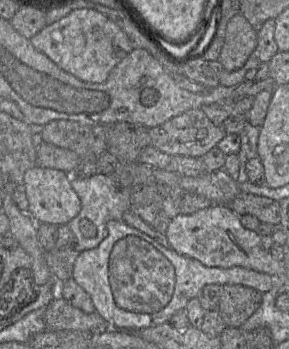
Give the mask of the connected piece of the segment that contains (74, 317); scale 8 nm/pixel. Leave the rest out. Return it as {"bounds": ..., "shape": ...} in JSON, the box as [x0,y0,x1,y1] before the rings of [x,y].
{"bounds":[45,296,112,332],"shape":[[[56,296],[45,307],[46,330],[97,332],[112,327],[96,312],[87,314]]]}

